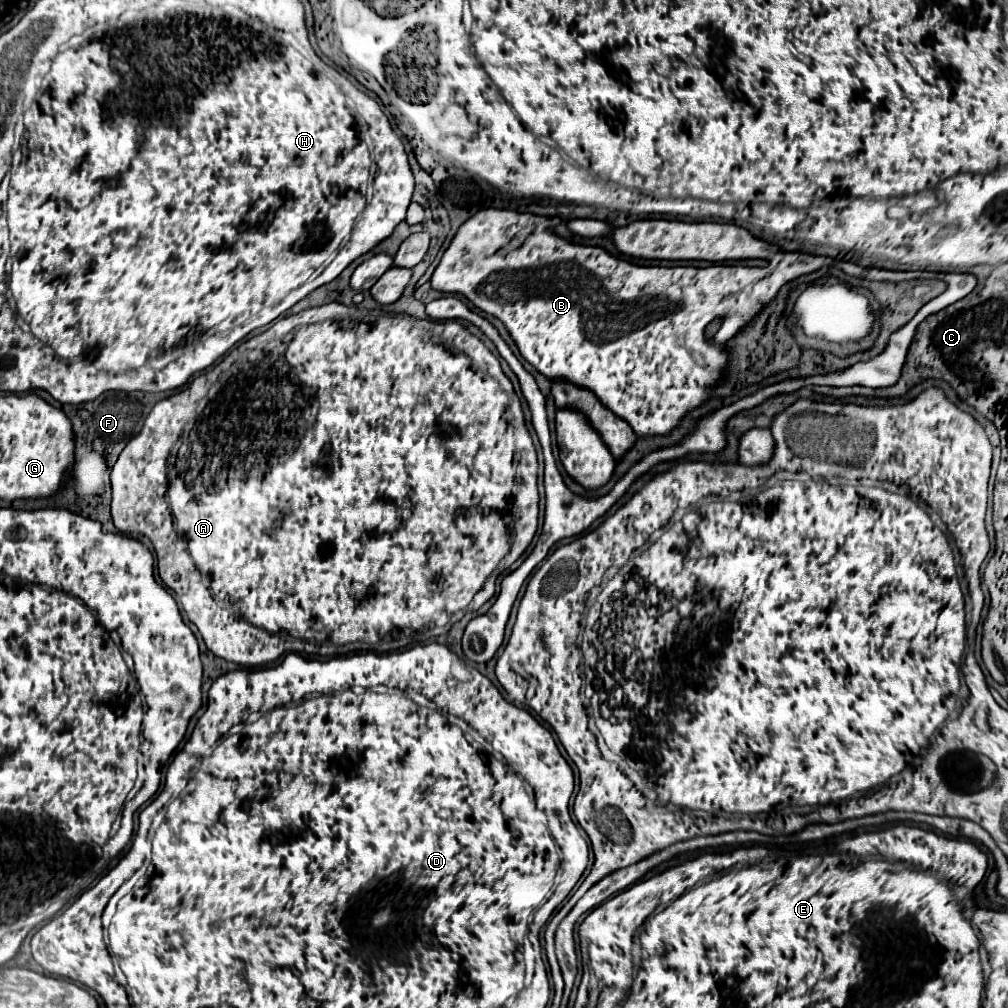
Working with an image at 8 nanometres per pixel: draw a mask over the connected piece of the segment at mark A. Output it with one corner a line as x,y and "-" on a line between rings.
332,302
332,304
302,310
298,314
285,317
263,333
241,343
237,347
238,360
235,360
235,349
233,350
233,353
226,354
216,367
202,372
186,388
179,391
178,394
172,394
170,398
160,400
152,408
152,412
148,414
148,418
144,422
144,428
126,444
126,448
122,450
120,458
116,460
116,464
114,464
112,472
110,472
110,478
112,478
112,518
114,518
114,526
120,532
126,532
126,530
130,530
132,524
136,524
136,530
144,532
144,536
150,538
150,542
154,544
154,550
156,550
158,568
160,568
158,574
160,574
162,582
170,590
176,592
176,596
180,598
180,602
182,602
182,606
184,606
184,610
188,614
188,620
192,624
196,624
198,632
202,634
202,638
204,638
204,642
206,642
206,646
208,646
208,650
212,654
216,654
216,656
220,656
224,660
242,664
242,666
260,666
260,664
268,664
268,662
278,660
286,652
298,652
298,654
308,654
308,652
320,652
320,654
340,654
342,652
344,654
346,652
348,654
348,652
354,652
354,650
364,652
364,650
368,650
368,646
372,646
372,650
378,652
378,654
398,652
400,646
406,648
406,646
422,642
426,632
432,632
428,636
430,640
436,638
442,632
448,632
448,628
456,620
460,620
462,612
474,612
474,610
478,610
484,603
490,600
495,594
495,581
500,572
510,568
510,564
514,564
524,554
524,550
530,546
530,542
532,542
532,538
536,534
536,528
538,528
538,460
536,460
536,450
534,450
530,432
528,432
528,428
524,424
520,400
518,400
518,396
514,392
512,382
502,372
500,362
496,356
476,336
472,336
464,326
460,326
454,320
447,322
416,320
416,318
412,318
412,316
406,313
384,313
382,310
378,310
378,308
376,310
360,310
360,308
356,308
354,310
354,308
348,308
344,304

